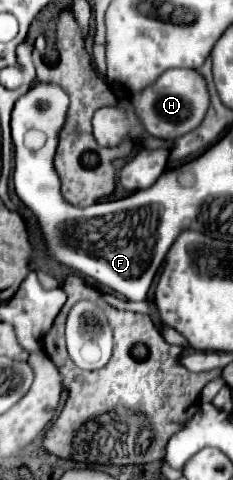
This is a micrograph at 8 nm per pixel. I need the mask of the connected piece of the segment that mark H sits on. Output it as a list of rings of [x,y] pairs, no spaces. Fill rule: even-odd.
[[[171,68],[163,72],[153,86],[147,86],[131,96],[131,104],[135,108],[137,118],[141,120],[143,128],[161,140],[175,140],[193,128],[197,128],[207,112],[209,106],[209,92],[205,80],[195,70],[185,68]]]

